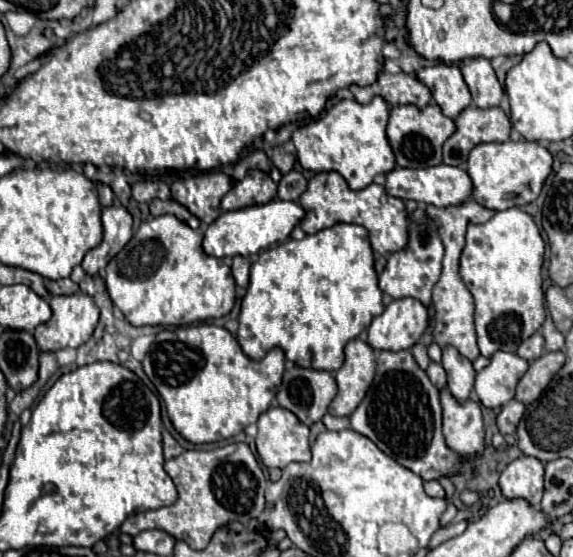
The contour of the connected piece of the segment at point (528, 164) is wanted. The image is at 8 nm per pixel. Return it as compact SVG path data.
M492 142L478 144L468 156L468 176L472 178L472 200L490 210L508 210L534 202L552 172L552 154L536 142Z

